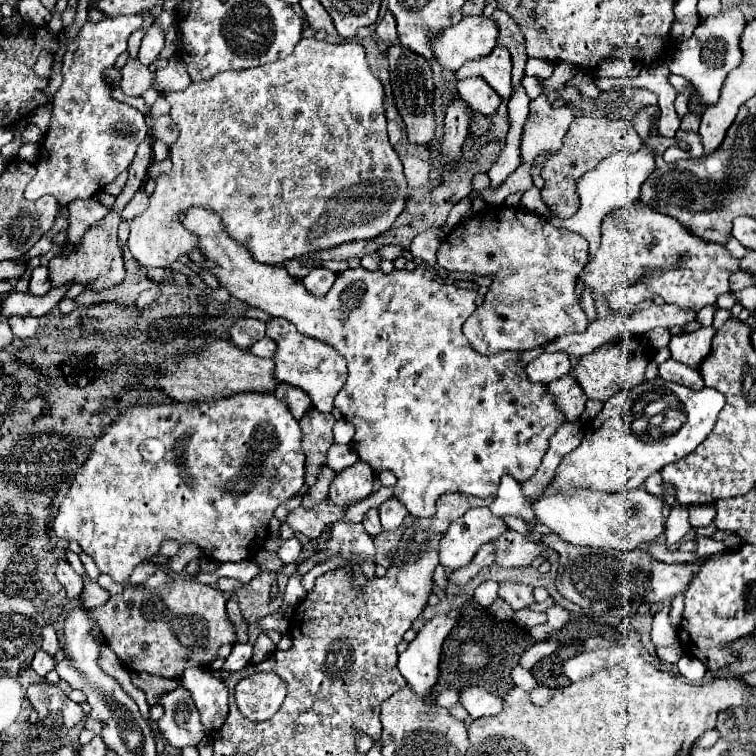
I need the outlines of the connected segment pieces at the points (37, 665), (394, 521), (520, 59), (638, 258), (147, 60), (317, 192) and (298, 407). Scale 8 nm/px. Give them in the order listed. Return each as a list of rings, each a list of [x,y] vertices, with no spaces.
[[[39,650],[39,652],[35,654],[35,658],[33,658],[33,668],[35,668],[35,672],[37,672],[39,676],[45,676],[47,672],[55,670],[53,656],[49,656],[49,654],[45,654],[43,650]]]
[[[391,496],[387,502],[383,502],[379,506],[379,516],[381,516],[383,530],[389,532],[389,530],[397,530],[403,524],[403,520],[407,516],[407,510],[403,508],[403,504],[399,504],[395,500],[395,496]]]
[[[495,10],[493,20],[499,28],[497,44],[507,48],[509,54],[511,54],[511,60],[513,60],[513,88],[517,88],[517,86],[521,86],[521,80],[525,76],[523,70],[525,70],[525,62],[527,62],[523,34],[521,34],[519,26],[513,22],[513,18],[503,10]]]
[[[633,204],[633,208],[627,212],[627,208],[619,210],[619,216],[609,214],[603,220],[601,226],[601,244],[599,250],[595,252],[595,258],[583,268],[581,276],[583,284],[591,288],[591,292],[599,292],[611,310],[631,310],[635,304],[639,304],[645,298],[661,296],[669,304],[677,304],[679,308],[685,310],[701,310],[703,306],[715,304],[719,294],[729,292],[729,274],[739,270],[737,260],[729,254],[719,254],[719,252],[709,252],[695,256],[695,242],[701,242],[697,236],[685,232],[683,224],[677,220],[671,220],[669,216],[653,212],[649,206],[643,204]]]
[[[155,22],[155,24],[147,30],[147,34],[145,34],[143,42],[141,42],[139,62],[143,62],[145,66],[153,64],[155,58],[157,58],[157,54],[159,54],[161,48],[163,48],[163,44],[165,44],[165,40],[163,40],[163,28],[161,28],[159,22]]]
[[[303,38],[295,46],[295,50],[283,58],[275,60],[271,64],[263,64],[257,68],[245,68],[245,70],[229,70],[229,72],[219,72],[209,80],[193,82],[187,90],[183,92],[169,92],[169,102],[173,102],[173,120],[181,120],[181,134],[177,136],[173,144],[173,168],[175,172],[181,170],[181,186],[173,186],[171,192],[171,202],[155,202],[155,218],[135,218],[129,234],[129,250],[133,258],[141,266],[151,266],[151,268],[171,268],[181,256],[187,256],[191,250],[199,250],[199,236],[193,232],[187,232],[181,224],[181,214],[187,208],[193,206],[203,206],[211,208],[217,216],[221,216],[223,230],[237,242],[245,244],[253,260],[261,264],[283,264],[285,260],[291,258],[301,258],[305,254],[315,254],[325,248],[333,248],[345,242],[355,242],[355,240],[369,240],[375,236],[385,234],[395,218],[405,210],[407,202],[407,180],[403,174],[403,164],[389,144],[387,136],[387,118],[385,118],[385,88],[383,82],[373,74],[373,70],[367,64],[367,54],[365,48],[359,42],[345,42],[345,44],[329,44],[329,42],[319,42],[315,38]]]
[[[281,382],[275,388],[275,396],[279,396],[279,400],[287,402],[295,420],[301,420],[303,414],[311,408],[311,398],[301,388],[295,388],[295,386],[289,386],[289,384]]]

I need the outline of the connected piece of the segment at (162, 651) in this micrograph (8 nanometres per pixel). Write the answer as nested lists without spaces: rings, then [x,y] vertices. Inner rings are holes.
[[[157,570],[145,584],[137,586],[113,582],[107,574],[101,574],[97,582],[101,588],[109,592],[109,600],[97,610],[91,610],[91,616],[99,620],[101,632],[107,636],[107,646],[117,654],[123,666],[133,672],[147,672],[165,678],[181,678],[185,668],[209,666],[217,658],[219,646],[235,642],[235,630],[225,614],[225,596],[217,588],[175,578],[165,574],[163,570]]]

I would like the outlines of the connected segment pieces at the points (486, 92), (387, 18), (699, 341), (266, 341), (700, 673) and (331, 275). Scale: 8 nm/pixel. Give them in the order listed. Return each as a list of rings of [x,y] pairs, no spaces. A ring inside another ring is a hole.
[[[483,78],[459,80],[457,94],[471,106],[473,112],[479,112],[483,116],[493,114],[501,104],[501,98],[493,92],[493,88],[489,88],[487,82],[483,82]]]
[[[387,12],[383,16],[383,20],[377,22],[377,28],[375,28],[377,36],[385,42],[391,42],[391,44],[397,44],[397,24],[395,24],[395,18],[391,12]]]
[[[703,326],[695,332],[673,336],[669,342],[673,360],[679,360],[691,368],[699,368],[711,350],[713,334],[715,334],[715,326]]]
[[[263,338],[263,340],[259,340],[259,342],[255,342],[253,346],[251,346],[251,354],[255,354],[255,356],[261,356],[261,358],[271,358],[273,354],[275,354],[275,342],[271,340],[271,338]]]
[[[683,654],[683,656],[679,658],[677,668],[679,668],[679,672],[681,672],[689,682],[693,682],[693,684],[701,682],[701,680],[705,678],[705,674],[707,674],[707,668],[703,668],[703,662],[701,662],[699,658],[687,656],[687,654]]]
[[[319,266],[319,268],[313,268],[301,282],[313,296],[325,296],[329,292],[329,288],[333,286],[335,278],[337,278],[335,272]]]

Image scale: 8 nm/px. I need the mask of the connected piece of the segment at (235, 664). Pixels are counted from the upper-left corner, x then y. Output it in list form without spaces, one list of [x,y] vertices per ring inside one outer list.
[[[233,644],[231,654],[227,656],[225,664],[223,664],[223,672],[231,674],[231,672],[239,672],[243,670],[251,660],[251,646],[249,644]]]

